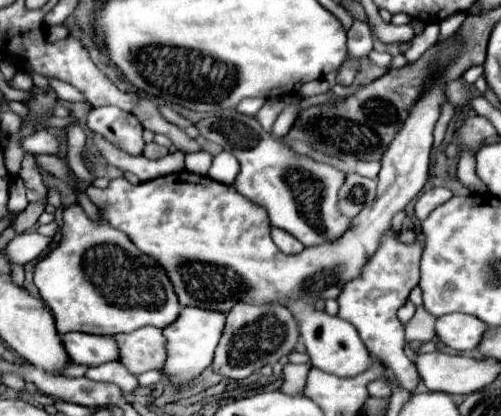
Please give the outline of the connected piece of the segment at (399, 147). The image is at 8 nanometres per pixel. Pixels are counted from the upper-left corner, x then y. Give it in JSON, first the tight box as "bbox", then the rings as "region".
{"bbox":[87,81,447,313],"region":[[[425,81],[425,93],[421,93],[419,101],[409,111],[405,125],[397,133],[397,137],[389,143],[381,157],[381,171],[377,177],[377,197],[369,203],[355,219],[349,233],[345,233],[339,241],[307,247],[297,255],[281,253],[271,238],[271,221],[261,205],[253,205],[247,197],[241,197],[233,185],[217,183],[203,175],[167,175],[159,179],[151,179],[139,185],[131,185],[125,179],[111,179],[107,189],[87,187],[89,199],[101,209],[109,225],[117,231],[123,231],[141,253],[153,257],[157,265],[169,273],[169,281],[173,281],[173,291],[183,307],[199,307],[217,313],[229,313],[233,305],[245,301],[251,305],[269,305],[269,303],[283,303],[289,305],[295,299],[315,305],[317,299],[335,299],[347,281],[361,273],[361,267],[375,253],[379,245],[379,237],[391,227],[391,217],[405,209],[405,205],[425,187],[427,171],[429,171],[429,157],[431,157],[431,143],[433,143],[433,127],[441,115],[441,105],[447,101],[445,81]]]}

